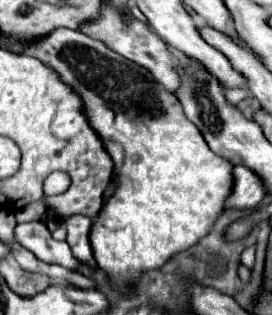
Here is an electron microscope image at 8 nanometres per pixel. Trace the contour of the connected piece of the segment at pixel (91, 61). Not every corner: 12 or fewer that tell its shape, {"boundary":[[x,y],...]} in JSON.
{"boundary":[[65,27],[19,53],[81,97],[119,289],[207,235],[233,165],[143,67]]}

